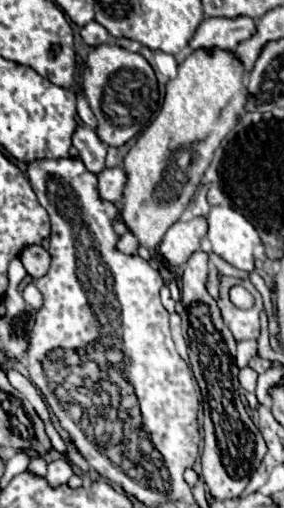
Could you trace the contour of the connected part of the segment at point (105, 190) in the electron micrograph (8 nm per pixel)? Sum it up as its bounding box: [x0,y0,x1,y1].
[98,167,126,201]

